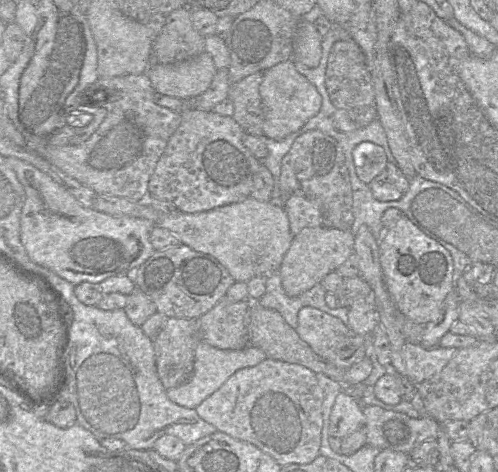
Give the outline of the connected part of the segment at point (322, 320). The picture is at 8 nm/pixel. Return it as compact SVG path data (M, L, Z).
M313 307L300 309L296 332L323 360L331 359L336 348L351 334L341 319Z

